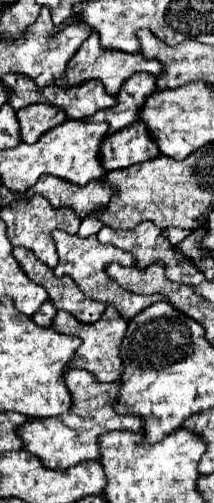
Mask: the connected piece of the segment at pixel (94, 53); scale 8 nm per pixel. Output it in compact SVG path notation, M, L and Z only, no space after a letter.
M93 32L93 34L81 44L79 52L73 56L71 66L67 68L67 74L65 74L63 78L59 78L55 84L65 88L65 86L75 86L75 84L81 84L81 82L85 82L85 80L97 78L97 80L103 82L103 86L105 86L105 90L107 90L109 94L117 94L117 92L123 88L123 82L125 82L127 78L131 78L133 74L137 74L137 72L159 74L161 70L163 70L163 64L161 64L159 60L147 60L141 52L137 52L137 54L127 54L127 52L121 52L121 50L107 50L107 48L103 48L101 42L99 42L99 34Z

